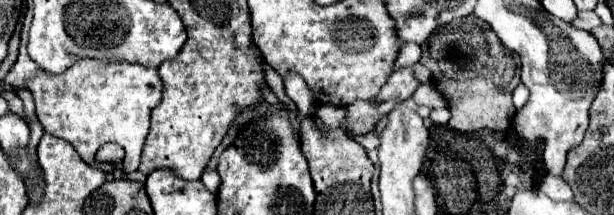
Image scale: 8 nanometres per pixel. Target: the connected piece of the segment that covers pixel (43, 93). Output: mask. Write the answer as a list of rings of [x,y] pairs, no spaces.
[[[80,59],[60,75],[38,69],[26,79],[26,89],[34,95],[36,115],[46,133],[68,141],[82,159],[92,165],[94,153],[108,141],[124,147],[123,171],[134,173],[140,165],[142,145],[148,133],[150,111],[162,101],[160,75],[152,67],[130,65],[128,61]]]

